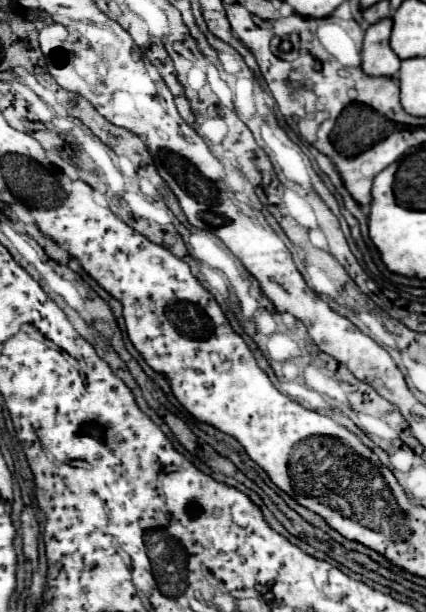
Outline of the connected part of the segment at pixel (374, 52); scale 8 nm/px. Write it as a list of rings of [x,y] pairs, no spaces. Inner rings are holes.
[[[385,17],[385,19],[367,27],[363,51],[361,51],[361,57],[363,57],[361,67],[367,75],[395,77],[399,73],[401,59],[395,55],[395,51],[389,45],[391,29],[393,29],[391,17]]]

